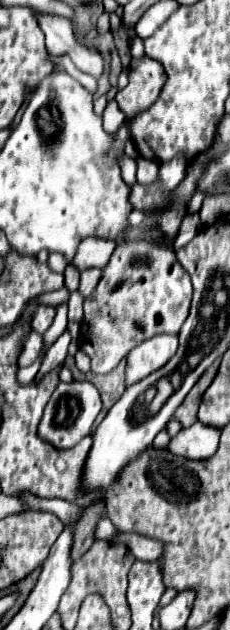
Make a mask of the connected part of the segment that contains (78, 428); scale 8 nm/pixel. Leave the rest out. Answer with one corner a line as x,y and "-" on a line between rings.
89,381
59,383
57,389
53,391
49,403
45,405
43,417
37,425
37,435
45,443
55,447
57,451
71,449
73,445
77,445
83,437
87,437
91,433
93,421
99,415
99,411
101,411
101,397
99,397
99,391
93,383
89,383

